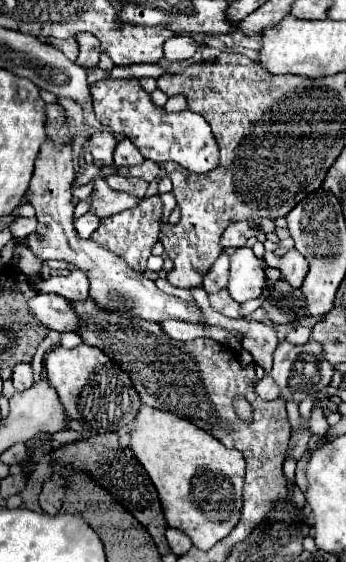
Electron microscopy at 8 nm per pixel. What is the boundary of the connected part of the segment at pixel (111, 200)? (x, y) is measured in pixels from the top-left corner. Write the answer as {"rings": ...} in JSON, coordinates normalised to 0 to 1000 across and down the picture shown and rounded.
{"rings":[[[283,320],[272,331],[272,342],[266,342],[260,377],[272,377],[289,388],[306,388],[306,384],[329,384],[353,374],[376,374],[376,370],[399,367],[399,359],[405,359],[405,352],[387,352],[364,342],[329,342],[329,338],[318,338],[318,331],[306,331],[301,320]]]}

